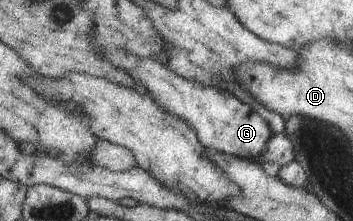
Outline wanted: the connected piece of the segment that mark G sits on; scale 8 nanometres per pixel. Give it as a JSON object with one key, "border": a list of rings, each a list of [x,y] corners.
{"border":[[[109,49],[107,58],[119,69],[134,75],[144,91],[153,96],[159,106],[163,106],[163,110],[179,118],[185,118],[195,128],[203,146],[207,146],[212,152],[227,153],[244,159],[259,158],[273,138],[271,124],[261,114],[257,114],[249,104],[245,104],[227,90],[201,86],[198,82],[183,78],[158,60],[141,58],[129,54],[127,50]]]}

